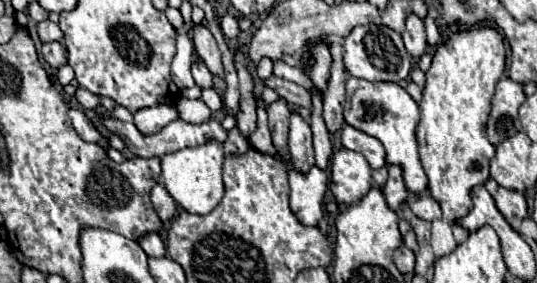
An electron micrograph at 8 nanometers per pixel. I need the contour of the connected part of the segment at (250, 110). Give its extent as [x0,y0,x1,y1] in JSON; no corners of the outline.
[234,50,256,136]

